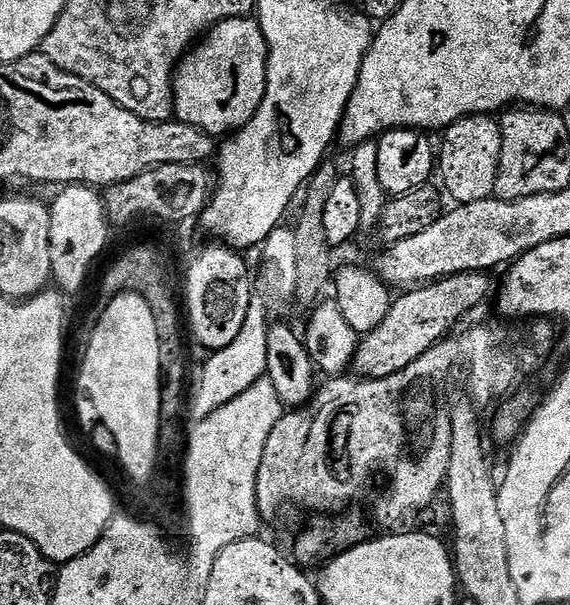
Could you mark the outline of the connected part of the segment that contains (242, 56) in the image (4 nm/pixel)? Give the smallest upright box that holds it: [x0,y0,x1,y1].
[174,17,266,137]

